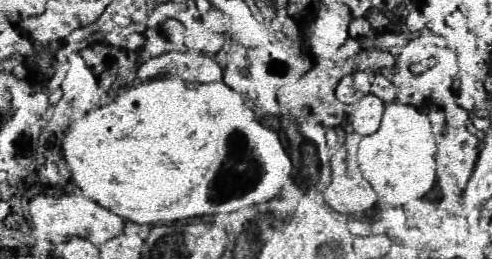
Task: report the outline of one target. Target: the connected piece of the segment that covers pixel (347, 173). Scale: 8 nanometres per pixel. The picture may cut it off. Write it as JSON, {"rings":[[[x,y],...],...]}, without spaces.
{"rings":[[[352,132],[330,158],[332,176],[324,190],[324,202],[342,214],[362,214],[376,204],[374,190],[358,172],[356,154],[362,136]]]}

